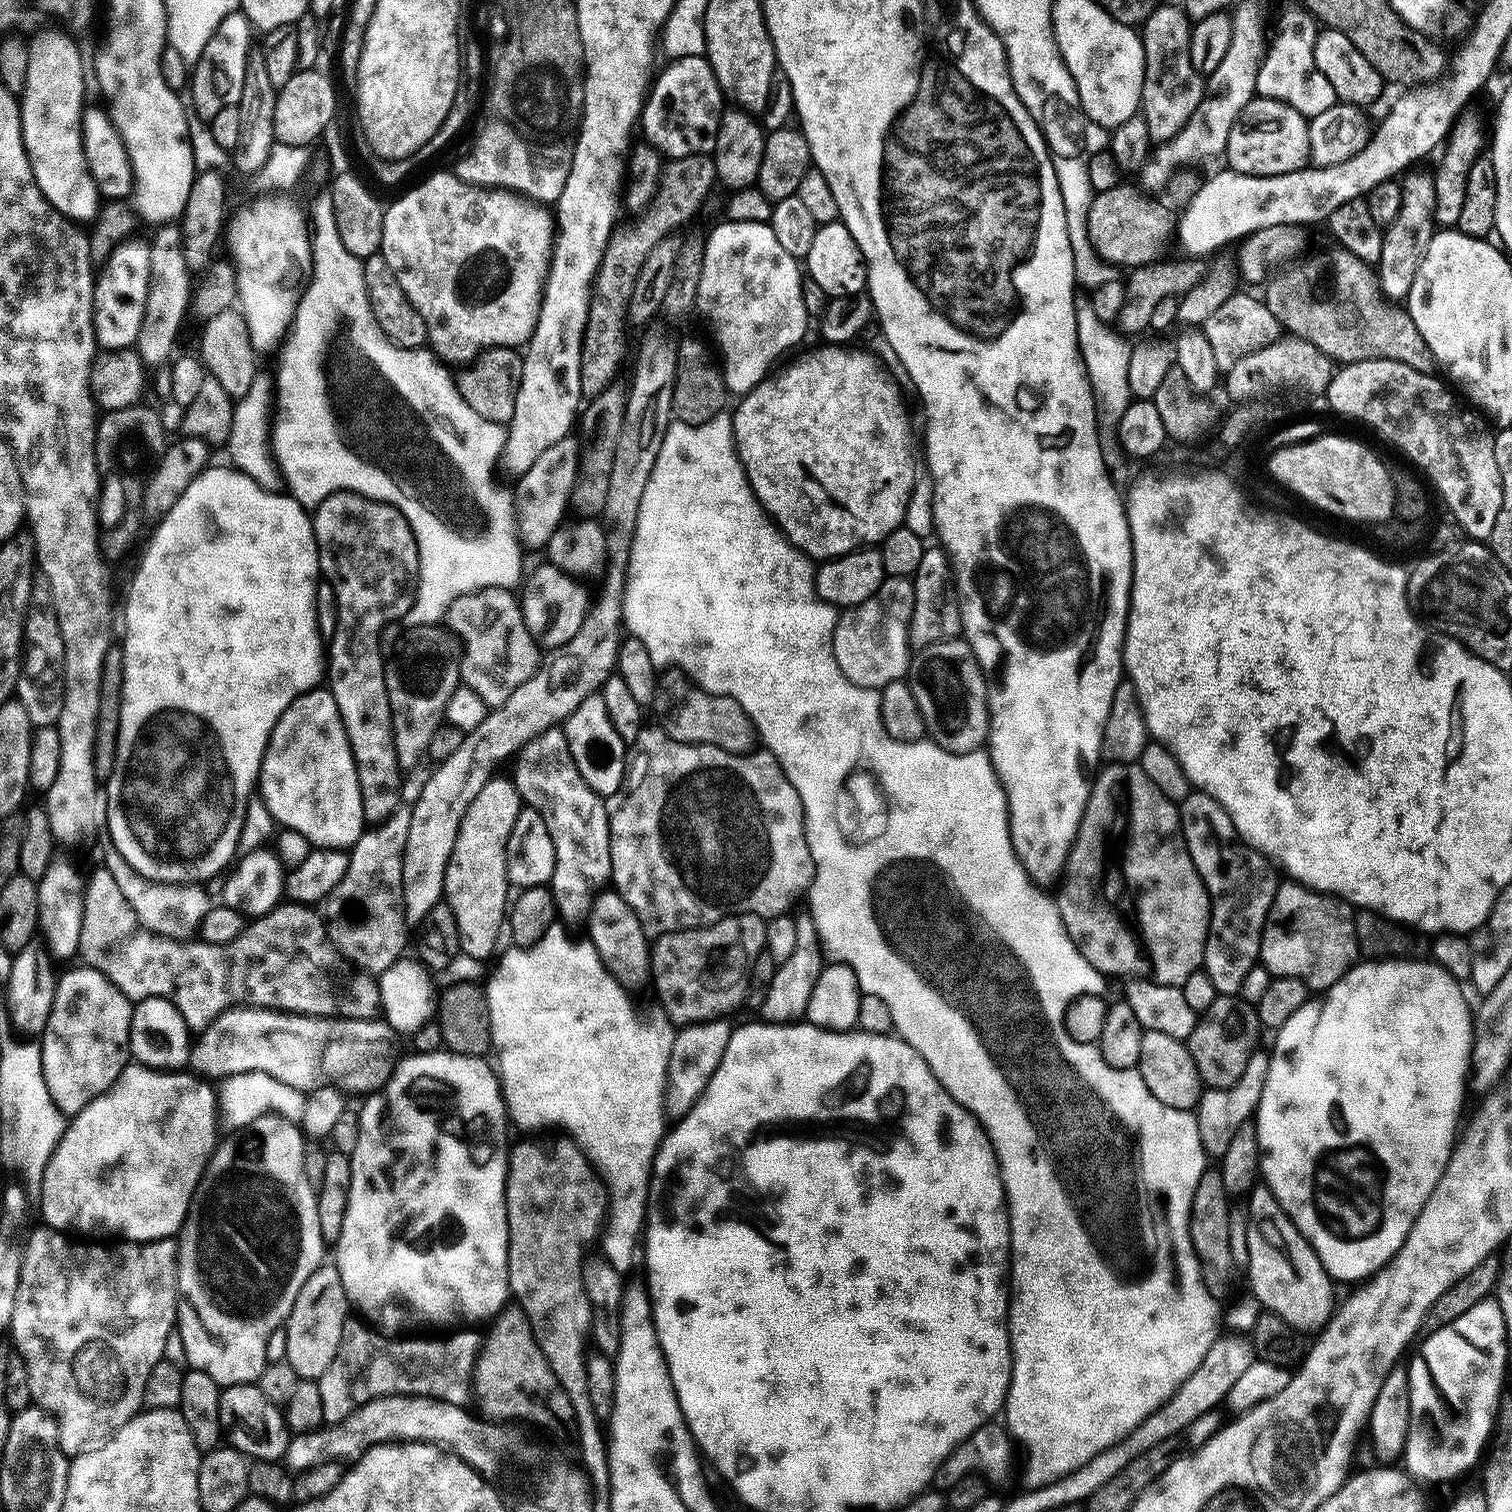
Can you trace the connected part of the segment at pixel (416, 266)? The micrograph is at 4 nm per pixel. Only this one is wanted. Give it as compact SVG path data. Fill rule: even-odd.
M451 171L436 172L429 180L422 181L417 188L410 189L405 196L398 197L392 205L389 203L384 213L380 252L386 258L390 270L394 270L394 278L398 278L402 290L406 290L406 298L414 302L418 314L422 314L423 320L426 321L431 351L449 365L463 366L474 360L486 348L516 348L527 342L536 328L536 318L540 313L542 281L546 276L546 252L540 249L540 227L544 224L544 216L538 209L527 208L526 205L519 204L511 198L516 199L508 194L493 194L491 191L466 184Z

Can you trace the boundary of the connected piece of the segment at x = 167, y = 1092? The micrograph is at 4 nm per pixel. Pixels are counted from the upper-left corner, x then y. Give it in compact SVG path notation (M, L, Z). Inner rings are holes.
M129 1062L108 1092L103 1092L98 1098L90 1101L82 1111L71 1117L70 1123L65 1127L64 1135L56 1141L52 1157L48 1159L48 1165L44 1168L44 1174L40 1177L38 1185L40 1212L44 1215L43 1223L65 1234L71 1233L71 1228L76 1232L88 1232L91 1228L101 1228L102 1231L113 1232L116 1238L123 1237L128 1242L175 1237L179 1233L181 1224L184 1223L184 1215L188 1212L192 1195L196 1193L200 1179L204 1176L204 1167L208 1165L208 1160L216 1151L218 1143L216 1124L218 1128L218 1092L207 1079L189 1074L184 1070L157 1070L145 1068L139 1062Z

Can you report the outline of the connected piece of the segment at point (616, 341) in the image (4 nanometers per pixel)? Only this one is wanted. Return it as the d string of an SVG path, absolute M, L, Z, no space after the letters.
M690 154L677 160L669 159L661 173L658 191L651 201L652 209L633 228L628 228L625 232L617 231L609 238L604 257L600 259L600 269L596 271L596 279L592 282L592 299L588 302L584 341L580 347L580 390L585 397L596 396L605 385L613 381L615 376L612 375L615 374L616 367L624 356L624 332L620 326L626 322L628 298L634 288L638 270L642 270L642 262L646 262L650 250L654 250L654 246L658 246L660 240L673 235L677 231L675 228L682 227L703 206L704 199L711 194L712 187L717 187L717 184L716 167L711 155Z

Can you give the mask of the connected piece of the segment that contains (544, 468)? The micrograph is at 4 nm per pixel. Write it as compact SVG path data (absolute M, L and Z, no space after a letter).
M575 435L563 436L554 446L534 458L530 470L519 473L520 480L514 487L515 520L519 543L527 546L534 544L543 549L554 530L564 519L564 511L569 511L572 491L580 476L582 463L582 444L575 440Z

